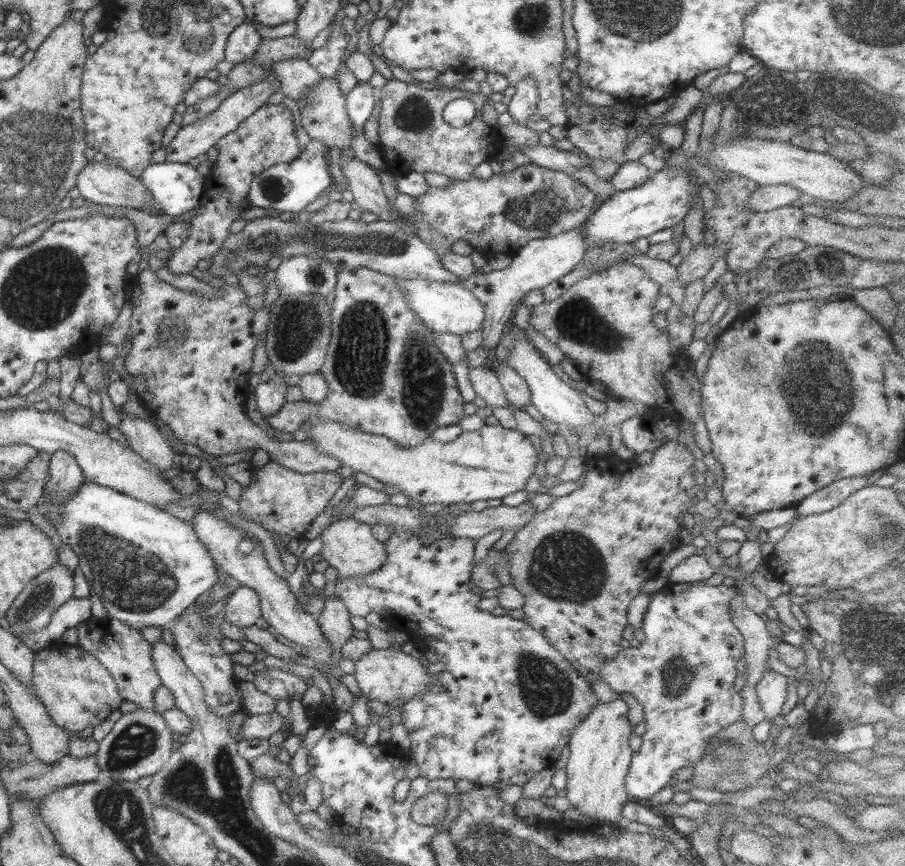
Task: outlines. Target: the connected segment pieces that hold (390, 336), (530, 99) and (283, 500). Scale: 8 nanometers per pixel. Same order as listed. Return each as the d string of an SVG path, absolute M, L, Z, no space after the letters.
M355 267L355 269L343 269L336 273L336 283L334 286L334 296L331 306L331 338L327 345L326 358L324 363L320 366L319 372L325 382L327 383L327 393L323 402L319 404L311 404L305 400L301 402L287 402L281 406L281 409L273 416L269 416L265 421L267 425L275 431L283 433L294 433L301 424L310 417L318 417L325 421L332 421L341 424L348 430L353 430L359 433L376 434L379 437L385 437L396 445L403 448L411 448L422 444L431 433L439 428L449 425L458 424L465 415L462 412L464 401L462 400L459 390L455 385L455 377L451 370L451 363L439 352L437 346L433 344L433 337L431 337L432 330L427 328L421 322L421 319L415 315L415 311L407 305L407 299L403 297L403 293L397 289L395 285L395 277L381 274L371 270L367 267Z
M526 77L514 86L515 93L511 96L507 107L507 114L511 115L513 122L523 125L525 120L536 112L538 101L535 80Z
M269 461L255 470L251 480L242 478L243 490L237 503L244 515L259 523L265 531L274 532L286 548L291 539L301 537L315 517L325 510L343 480L335 472L302 474Z

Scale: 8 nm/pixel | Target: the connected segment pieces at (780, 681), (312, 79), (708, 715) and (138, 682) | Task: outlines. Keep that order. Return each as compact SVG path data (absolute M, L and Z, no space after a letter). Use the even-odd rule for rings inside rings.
M772 670L765 672L759 679L754 690L766 720L772 720L780 714L780 708L785 700L786 687L787 678Z
M288 59L271 64L268 69L279 80L280 91L287 97L295 100L299 108L303 107L305 95L322 77L305 59Z
M700 581L700 584L673 583L669 592L661 588L651 593L651 600L642 618L644 640L638 647L621 648L611 659L599 665L600 680L605 682L613 693L627 693L642 706L645 732L640 736L639 749L632 753L624 778L625 790L632 800L651 798L651 795L669 784L669 778L676 770L695 766L705 754L707 741L723 727L740 719L743 698L740 692L733 690L733 680L738 676L735 664L744 656L744 642L742 634L739 634L739 630L731 622L729 611L729 601L739 592L730 582L709 586L701 584ZM673 659L685 663L689 672L693 672L693 680L682 694L665 696L663 671L665 664Z
M102 614L102 617L91 615L78 624L76 630L76 645L107 669L119 696L127 702L134 702L138 708L153 710L153 691L160 686L160 679L151 660L151 646L141 633L107 614Z

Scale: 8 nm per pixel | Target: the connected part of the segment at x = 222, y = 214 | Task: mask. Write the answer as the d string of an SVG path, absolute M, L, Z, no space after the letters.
M282 103L262 104L237 128L219 138L214 145L217 156L211 161L210 173L205 178L206 188L203 189L199 210L195 210L195 217L189 221L187 240L179 248L173 249L173 255L166 262L168 271L177 275L187 274L199 260L212 257L230 234L231 222L251 208L247 192L253 177L275 163L291 162L299 154L297 144L291 113Z

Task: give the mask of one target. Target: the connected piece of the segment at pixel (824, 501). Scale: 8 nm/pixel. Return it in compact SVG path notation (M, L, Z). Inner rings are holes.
M867 477L843 478L812 492L798 502L795 506L796 513L799 517L821 514L839 506L839 502L843 502L852 492L866 486Z

